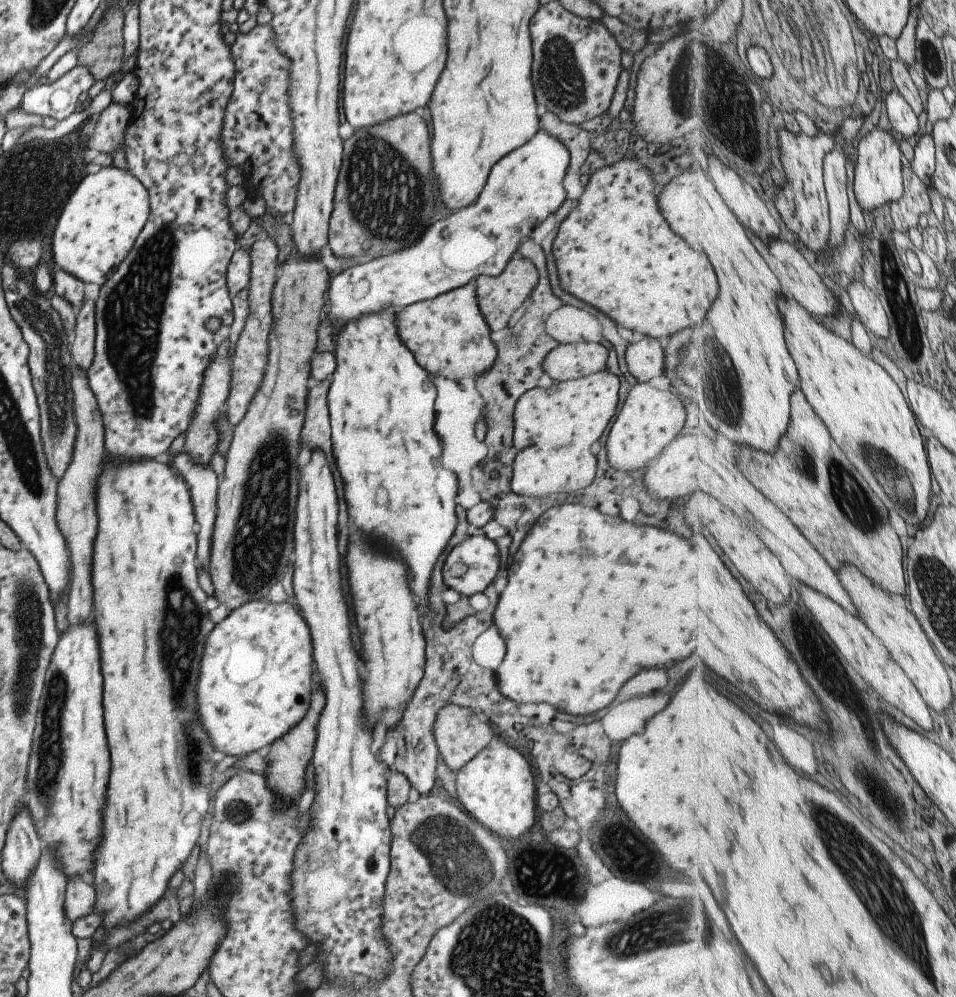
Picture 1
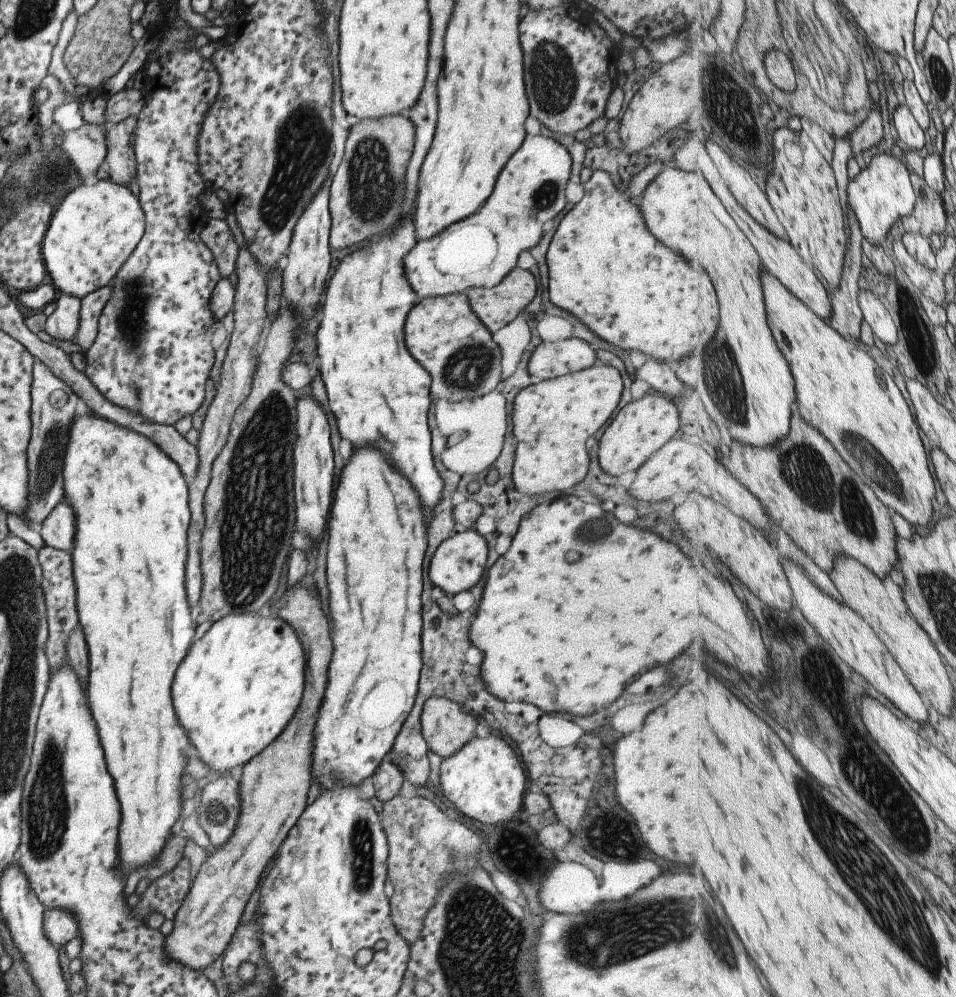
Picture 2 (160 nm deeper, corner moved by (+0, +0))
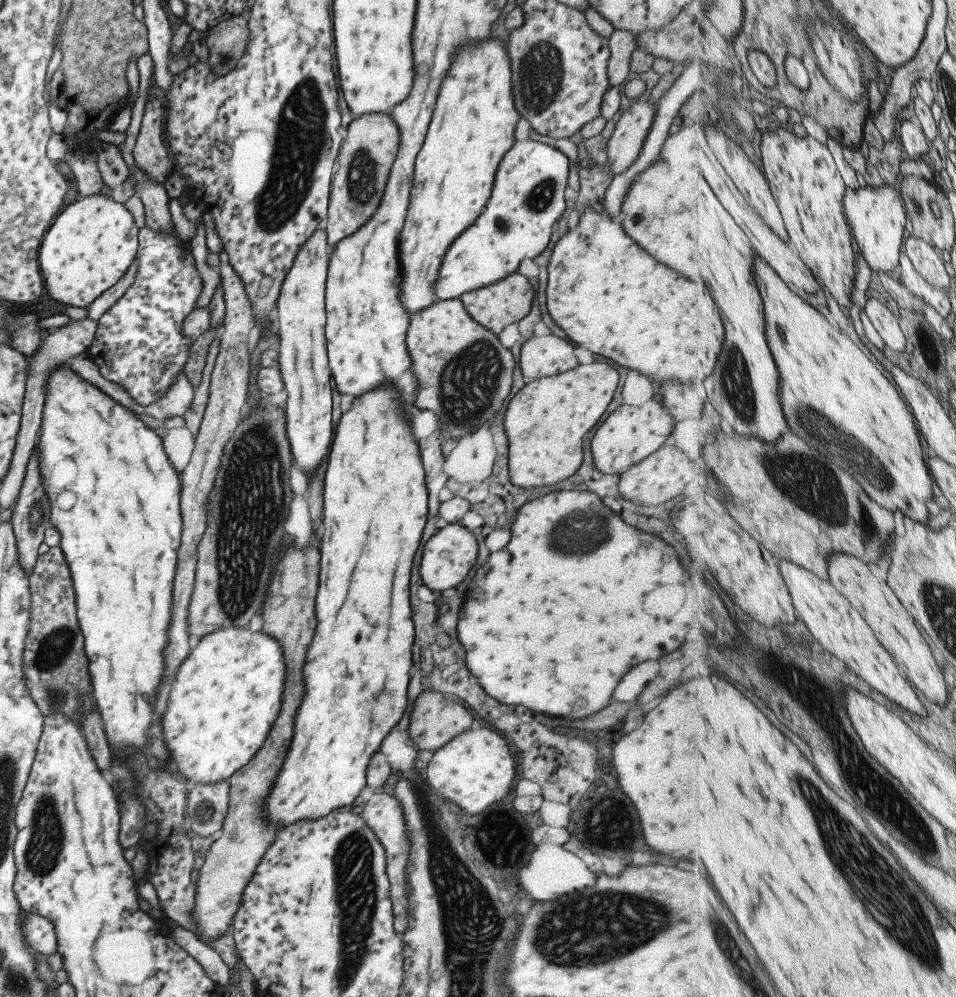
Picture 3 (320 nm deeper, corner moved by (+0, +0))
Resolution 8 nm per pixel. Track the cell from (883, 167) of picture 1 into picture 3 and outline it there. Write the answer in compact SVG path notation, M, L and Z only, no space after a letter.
M887 184L881 188L857 187L846 191L844 205L852 236L872 273L891 274L893 270L896 270L895 268L899 268L899 258L902 255L901 248L903 248L903 238L905 238L903 234L905 234L908 217L902 194L899 196L897 190Z

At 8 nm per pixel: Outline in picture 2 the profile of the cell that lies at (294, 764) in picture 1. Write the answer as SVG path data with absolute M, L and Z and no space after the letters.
M293 584L282 594L284 603L275 617L287 622L305 652L305 684L297 712L285 728L259 754L242 766L238 778L240 809L229 838L210 853L190 882L187 894L175 911L173 929L164 938L166 955L201 971L222 954L239 925L247 900L251 898L265 864L278 851L288 830L303 812L310 783L311 728L325 690L325 668L329 662L327 618L319 608L317 590Z

